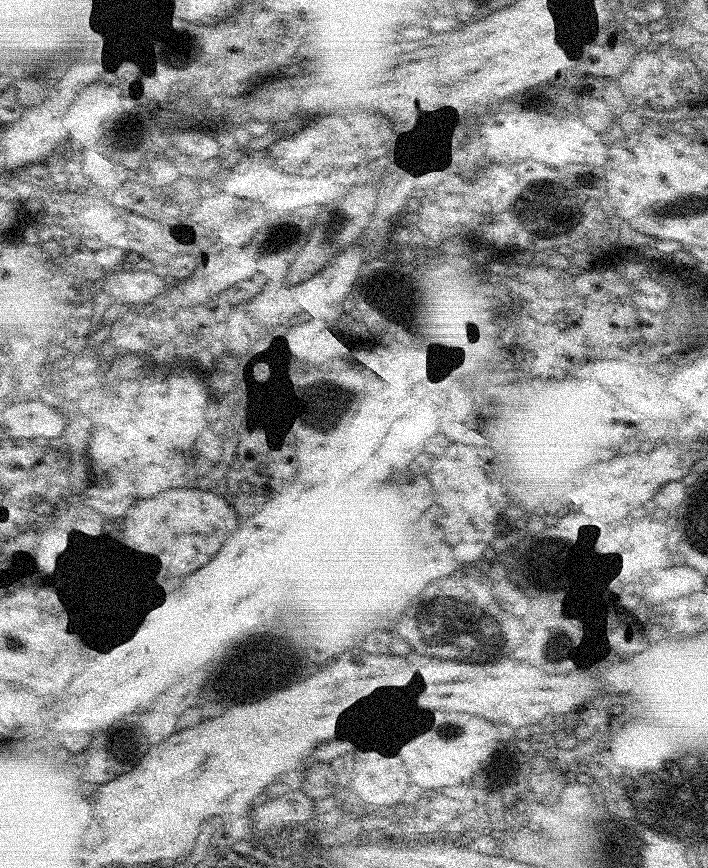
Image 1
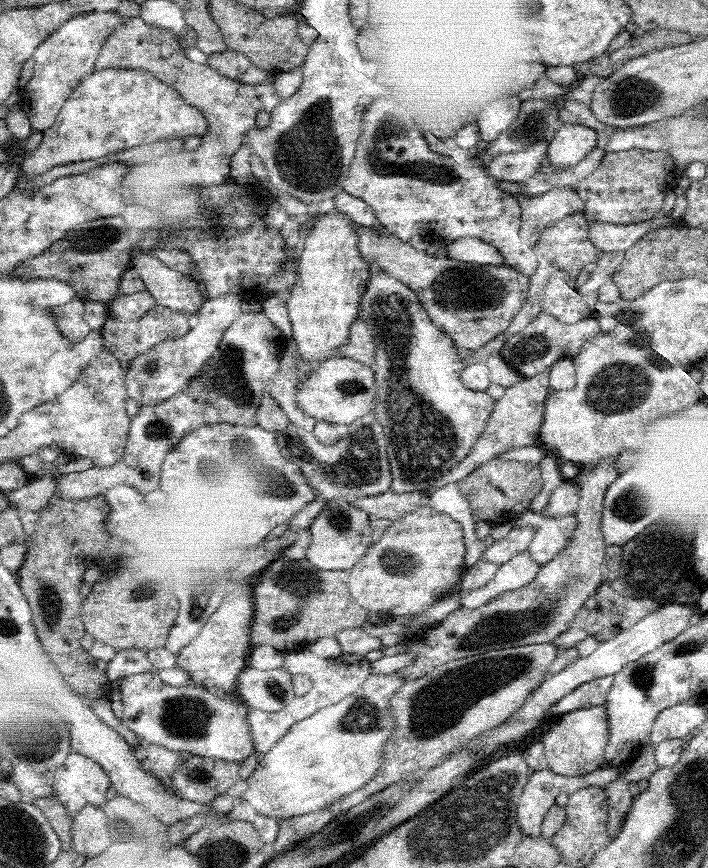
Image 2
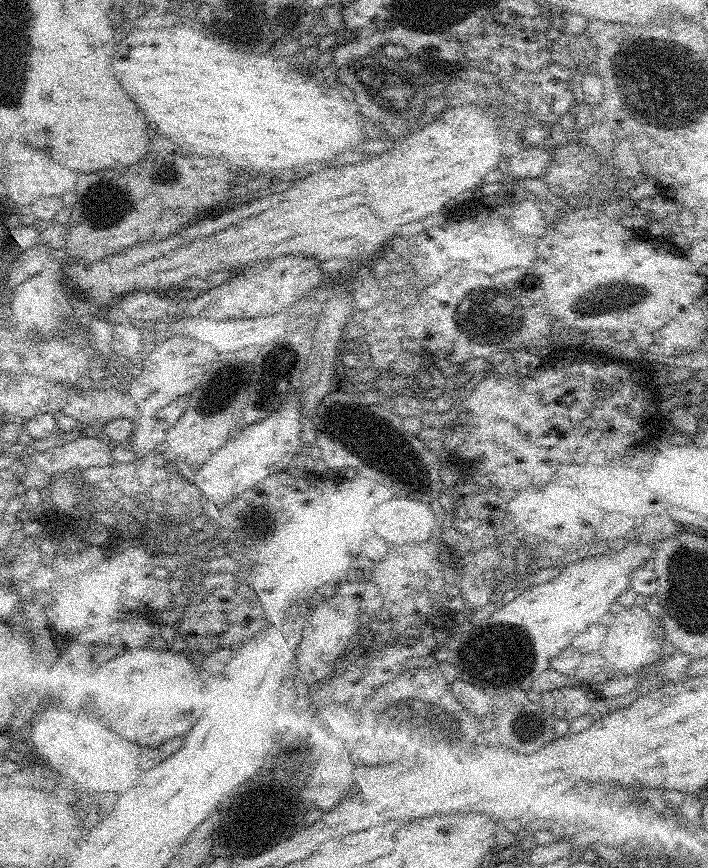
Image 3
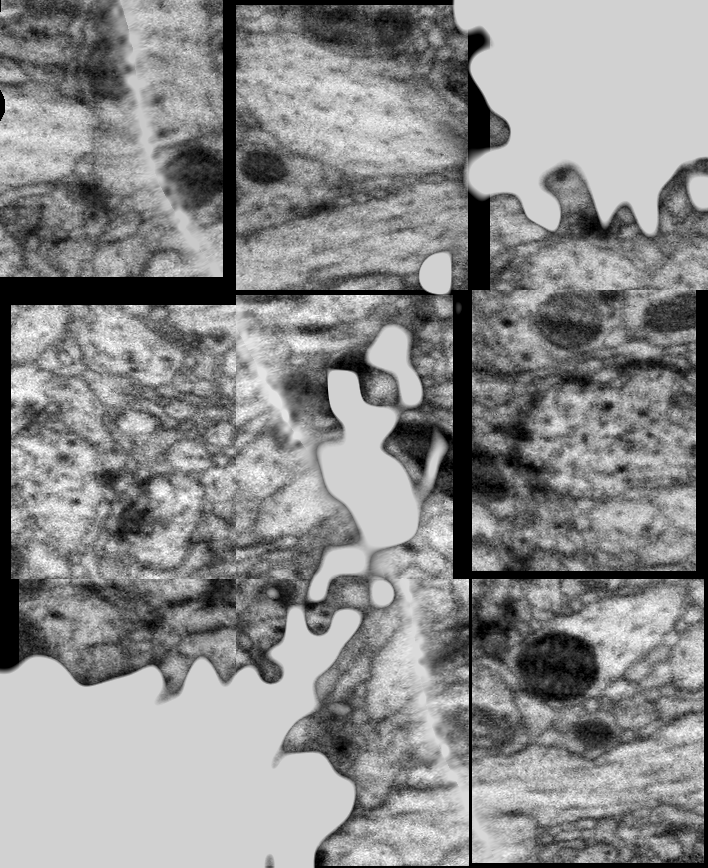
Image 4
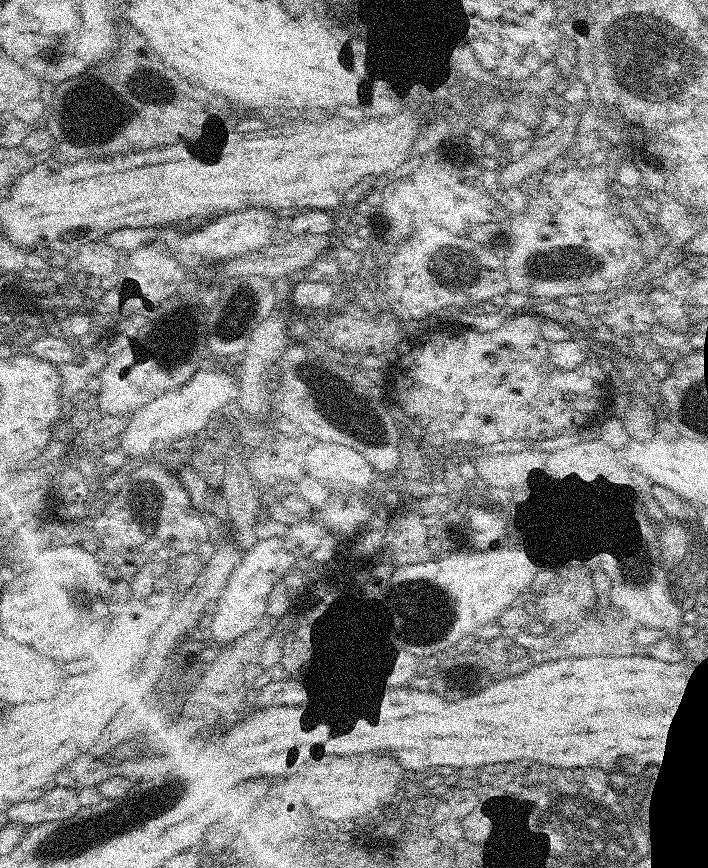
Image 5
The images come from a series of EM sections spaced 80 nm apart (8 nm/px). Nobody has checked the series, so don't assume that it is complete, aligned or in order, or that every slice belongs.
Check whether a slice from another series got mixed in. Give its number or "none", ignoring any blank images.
2

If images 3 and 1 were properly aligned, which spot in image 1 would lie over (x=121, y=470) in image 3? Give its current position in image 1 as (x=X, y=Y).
(x=182, y=309)

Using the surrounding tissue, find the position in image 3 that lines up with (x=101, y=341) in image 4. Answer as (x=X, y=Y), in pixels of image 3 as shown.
(x=2, y=343)

